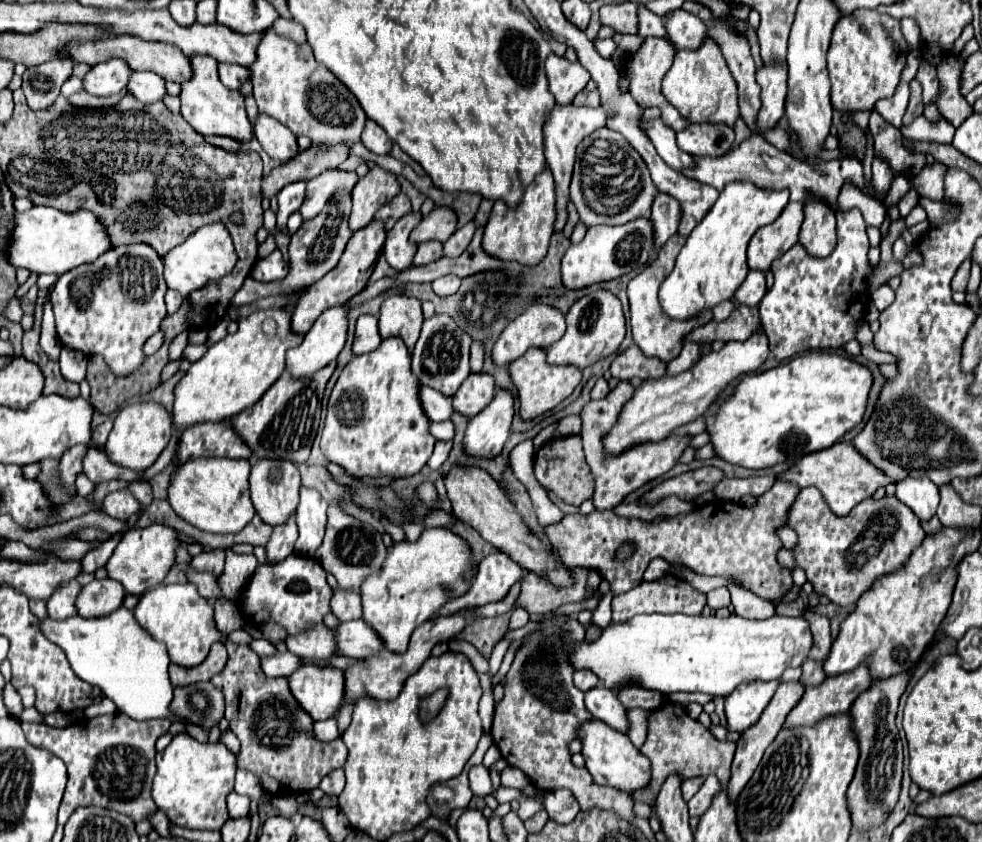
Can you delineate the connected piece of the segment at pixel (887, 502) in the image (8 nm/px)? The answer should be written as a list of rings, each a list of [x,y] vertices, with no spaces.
[[[812,486],[800,490],[794,506],[788,510],[786,526],[798,534],[798,542],[792,548],[796,568],[806,572],[814,592],[824,594],[838,606],[856,604],[874,580],[904,568],[914,548],[926,538],[918,516],[904,502],[898,502],[894,494],[884,494],[880,500],[870,496],[848,516],[836,516]]]

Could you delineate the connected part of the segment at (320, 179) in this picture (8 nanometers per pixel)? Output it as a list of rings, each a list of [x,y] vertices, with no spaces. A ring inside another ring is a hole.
[[[328,170],[318,174],[316,178],[312,178],[308,182],[308,190],[306,190],[306,200],[300,208],[300,214],[304,220],[314,218],[324,204],[330,200],[330,196],[338,190],[352,190],[354,184],[358,182],[358,174],[356,172],[348,172],[348,170]]]

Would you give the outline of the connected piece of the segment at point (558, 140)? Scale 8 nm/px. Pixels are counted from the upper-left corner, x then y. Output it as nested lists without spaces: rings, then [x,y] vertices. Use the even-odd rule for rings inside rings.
[[[554,104],[552,112],[548,114],[544,122],[544,148],[546,148],[546,162],[554,174],[556,180],[556,206],[558,206],[558,218],[556,218],[556,230],[562,230],[566,224],[566,200],[568,200],[568,186],[572,178],[574,168],[574,154],[576,146],[582,142],[584,136],[592,134],[596,128],[606,126],[606,112],[600,108],[586,108],[586,106],[558,106]]]

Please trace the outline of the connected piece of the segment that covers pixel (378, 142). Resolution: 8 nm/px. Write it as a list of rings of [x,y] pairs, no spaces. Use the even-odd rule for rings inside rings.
[[[372,120],[366,122],[366,128],[362,132],[362,142],[364,146],[374,152],[374,154],[390,154],[392,150],[392,140],[386,136],[386,132]]]

